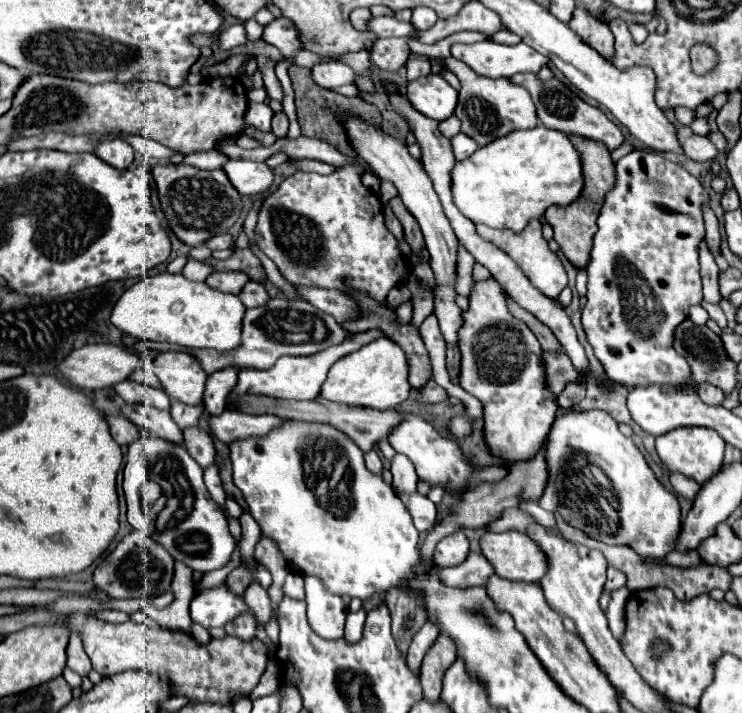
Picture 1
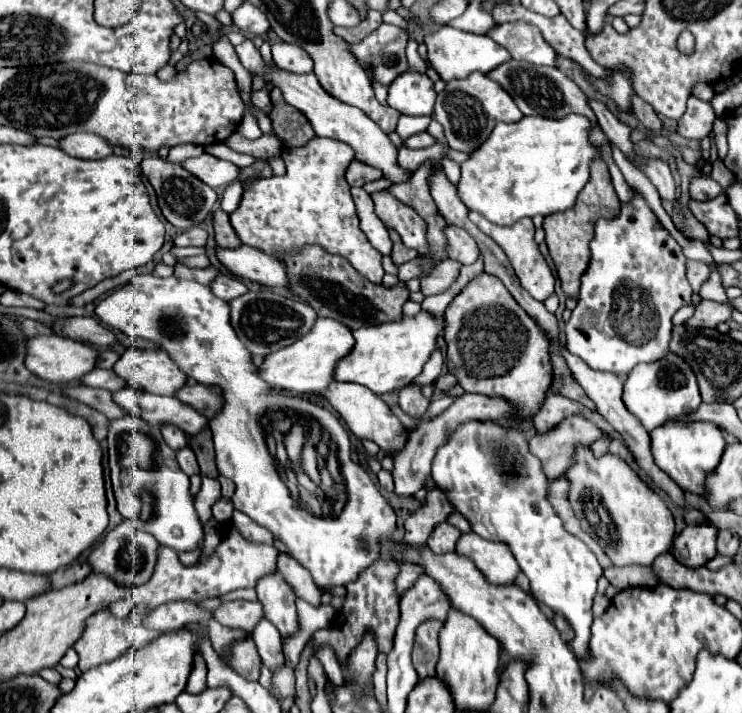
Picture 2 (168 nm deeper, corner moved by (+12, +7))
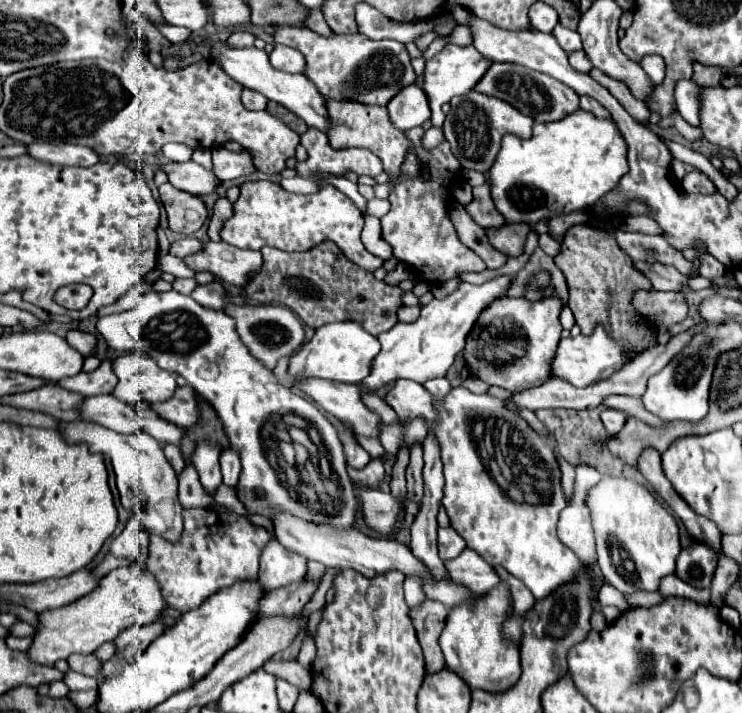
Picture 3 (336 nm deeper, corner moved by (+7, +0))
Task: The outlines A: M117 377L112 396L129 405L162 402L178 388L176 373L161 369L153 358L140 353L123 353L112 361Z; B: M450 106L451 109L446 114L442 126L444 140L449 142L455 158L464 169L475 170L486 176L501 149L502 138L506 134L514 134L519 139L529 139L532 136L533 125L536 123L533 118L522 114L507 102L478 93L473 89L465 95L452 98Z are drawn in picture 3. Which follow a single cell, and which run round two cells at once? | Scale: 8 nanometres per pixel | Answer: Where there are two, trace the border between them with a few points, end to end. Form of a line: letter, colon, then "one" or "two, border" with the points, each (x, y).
A: one
B: one

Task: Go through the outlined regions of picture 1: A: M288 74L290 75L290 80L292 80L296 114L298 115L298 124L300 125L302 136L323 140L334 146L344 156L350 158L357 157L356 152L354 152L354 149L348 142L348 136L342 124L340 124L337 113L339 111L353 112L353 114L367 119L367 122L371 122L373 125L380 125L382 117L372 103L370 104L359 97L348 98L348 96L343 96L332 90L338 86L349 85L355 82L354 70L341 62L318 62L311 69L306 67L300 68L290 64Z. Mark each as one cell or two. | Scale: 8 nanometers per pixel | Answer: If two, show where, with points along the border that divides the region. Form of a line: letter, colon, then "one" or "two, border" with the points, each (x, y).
A: two, border (311, 69), (311, 78), (321, 87), (331, 89)

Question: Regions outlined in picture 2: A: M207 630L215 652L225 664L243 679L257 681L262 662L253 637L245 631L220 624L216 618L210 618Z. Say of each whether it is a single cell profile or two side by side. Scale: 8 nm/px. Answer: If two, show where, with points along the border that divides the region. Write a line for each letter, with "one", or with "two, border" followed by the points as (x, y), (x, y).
A: two, border (248, 635), (246, 634), (233, 640), (225, 648), (224, 658)

